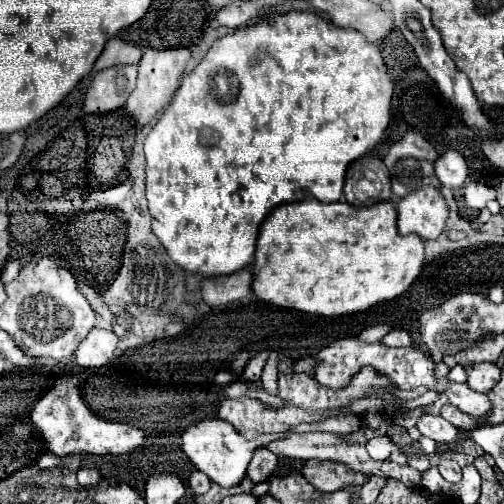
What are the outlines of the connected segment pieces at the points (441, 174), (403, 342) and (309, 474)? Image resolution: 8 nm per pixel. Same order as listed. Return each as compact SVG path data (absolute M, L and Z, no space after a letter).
M446 150L442 156L438 156L434 160L434 172L446 188L464 186L468 180L468 164L456 150Z
M393 329L392 332L380 340L388 347L409 347L413 346L413 341L406 330Z
M310 460L304 464L302 474L306 480L322 490L322 492L334 492L348 484L364 484L366 476L360 472L350 470L348 466L342 466L340 462L328 462L328 460Z

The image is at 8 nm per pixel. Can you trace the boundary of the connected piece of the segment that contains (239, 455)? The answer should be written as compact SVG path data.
M204 418L192 426L188 426L182 434L182 450L190 458L190 462L202 470L212 482L230 488L236 486L246 476L246 466L252 460L254 448L262 446L264 442L280 439L277 435L258 436L253 440L246 440L232 424L222 418Z

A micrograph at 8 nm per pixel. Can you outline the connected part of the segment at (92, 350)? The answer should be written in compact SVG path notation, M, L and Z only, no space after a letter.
M92 328L76 350L76 362L82 368L100 368L114 356L116 344L118 336L114 332Z

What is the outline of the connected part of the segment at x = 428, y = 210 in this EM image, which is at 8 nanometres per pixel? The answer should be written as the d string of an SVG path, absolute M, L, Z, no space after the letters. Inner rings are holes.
M422 186L404 196L398 212L390 200L354 208L348 202L324 204L310 194L302 202L280 204L260 226L252 290L264 302L326 318L360 312L362 304L368 308L368 304L392 300L420 274L424 240L444 232L448 214L448 204L434 186Z

